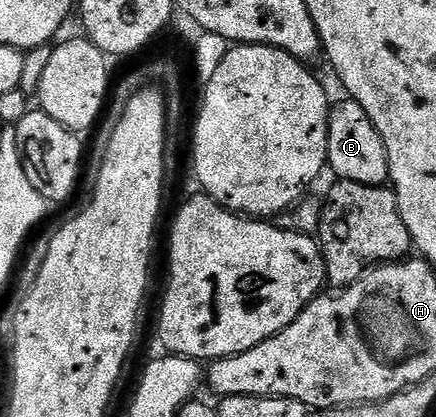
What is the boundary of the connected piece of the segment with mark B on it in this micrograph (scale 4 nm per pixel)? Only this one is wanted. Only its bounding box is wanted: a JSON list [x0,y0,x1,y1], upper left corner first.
[327,100,391,186]

